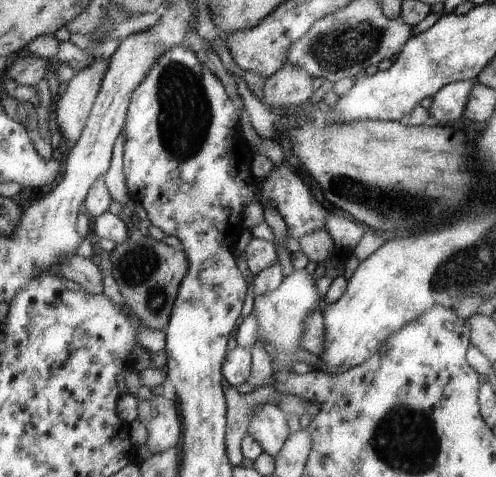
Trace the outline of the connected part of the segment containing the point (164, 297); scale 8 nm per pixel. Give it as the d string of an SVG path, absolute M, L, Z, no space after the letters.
M134 232L117 243L109 256L112 275L131 314L142 318L145 327L152 331L164 331L174 310L179 288L191 266L187 254L163 241L154 240L150 235L142 236L141 233Z

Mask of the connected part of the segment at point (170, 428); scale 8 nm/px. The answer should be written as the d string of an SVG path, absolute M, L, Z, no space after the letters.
M163 395L150 400L138 400L138 420L148 430L146 446L154 454L167 452L172 446L177 446L182 434L182 424L176 412L176 406L166 400Z

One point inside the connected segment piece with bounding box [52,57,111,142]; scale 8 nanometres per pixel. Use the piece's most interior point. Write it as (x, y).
(73, 109)

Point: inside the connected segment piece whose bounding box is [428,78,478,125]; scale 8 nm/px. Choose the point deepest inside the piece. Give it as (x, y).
(450, 103)

